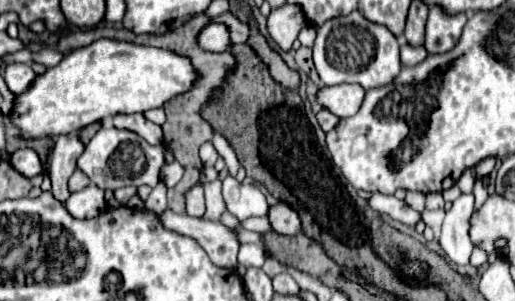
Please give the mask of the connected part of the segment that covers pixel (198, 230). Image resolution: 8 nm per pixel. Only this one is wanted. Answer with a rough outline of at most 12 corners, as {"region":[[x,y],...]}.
{"region":[[162,212],[168,230],[198,240],[216,266],[236,268],[236,228]]}

